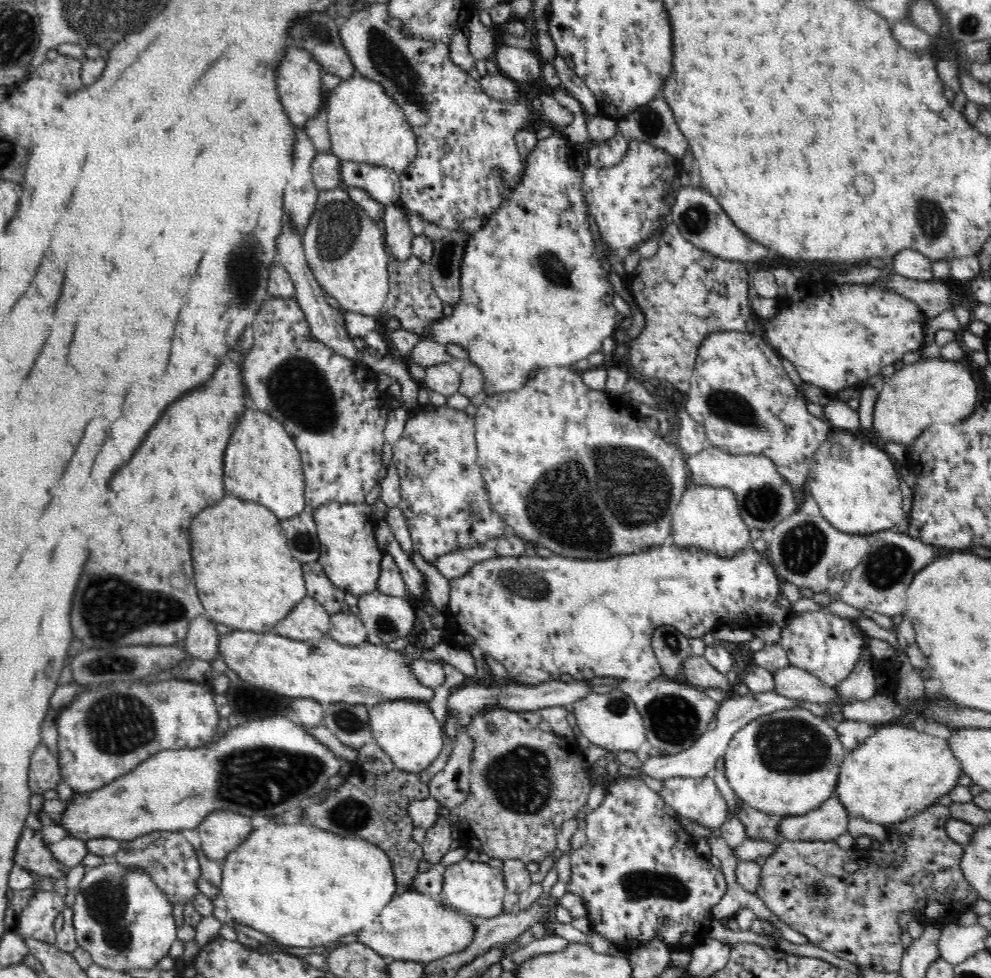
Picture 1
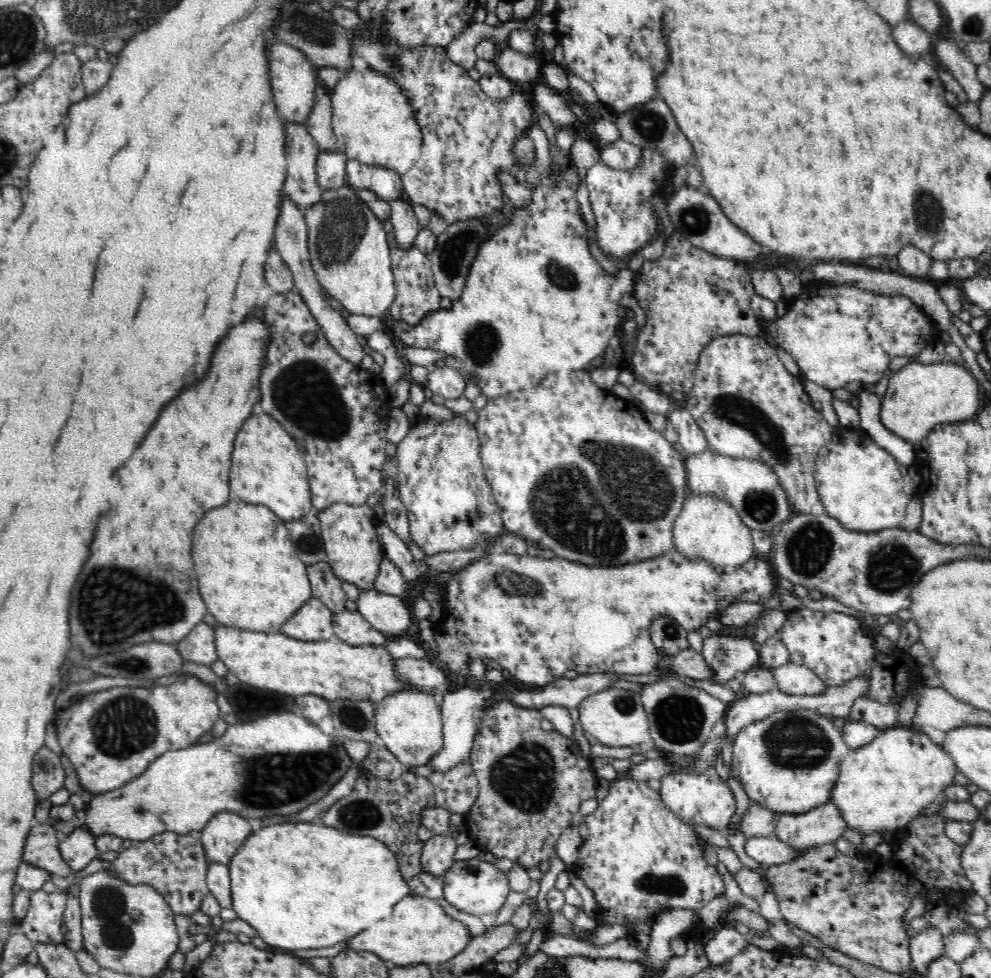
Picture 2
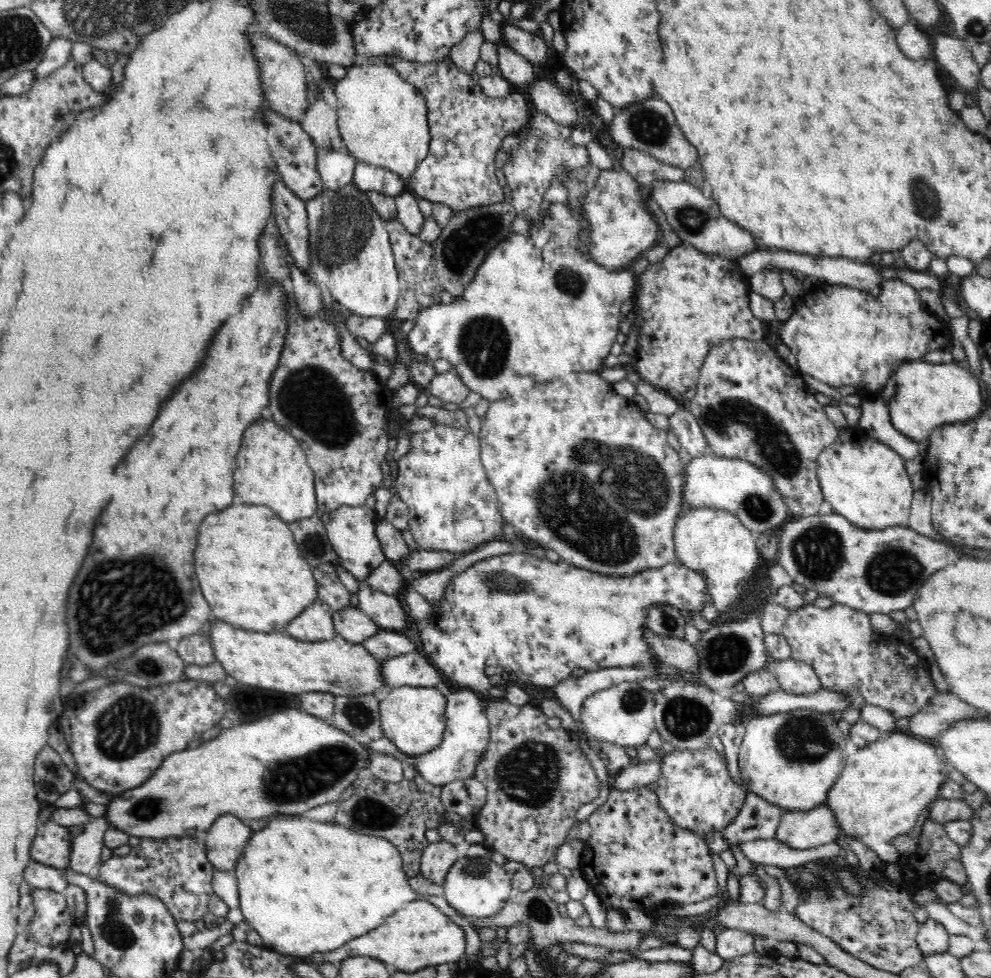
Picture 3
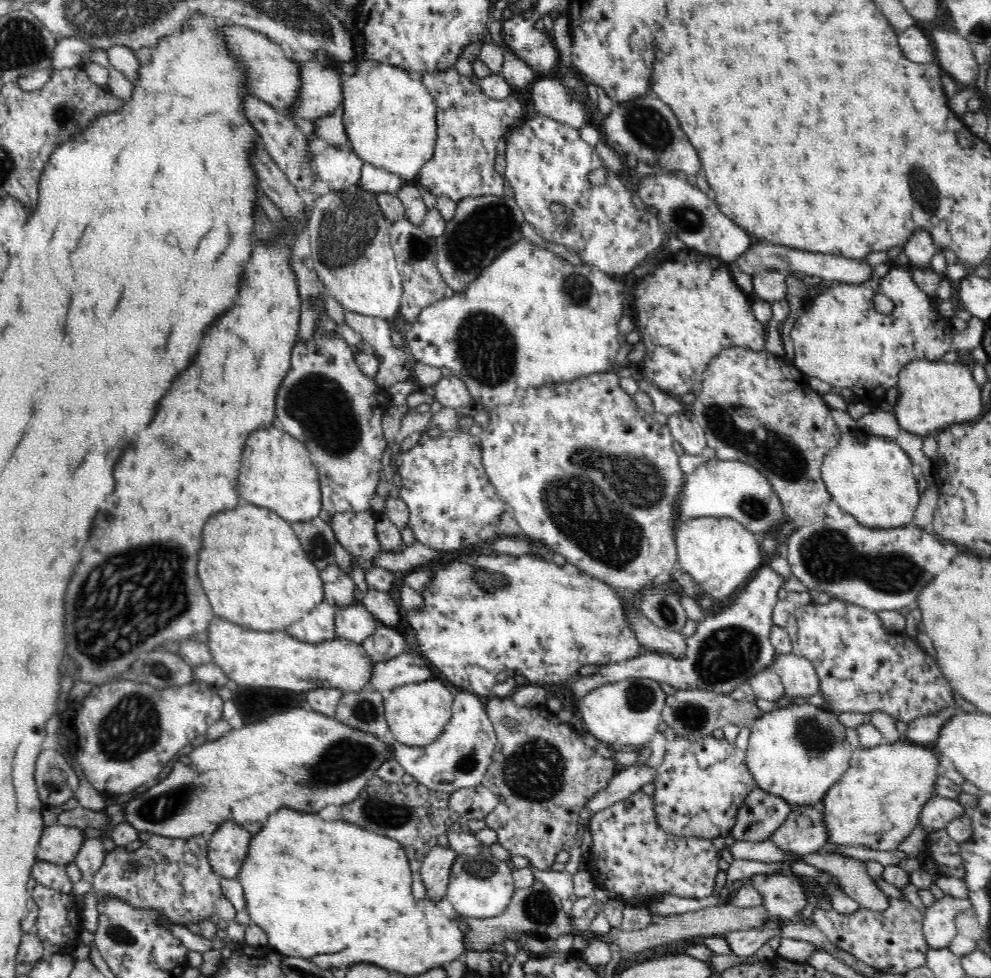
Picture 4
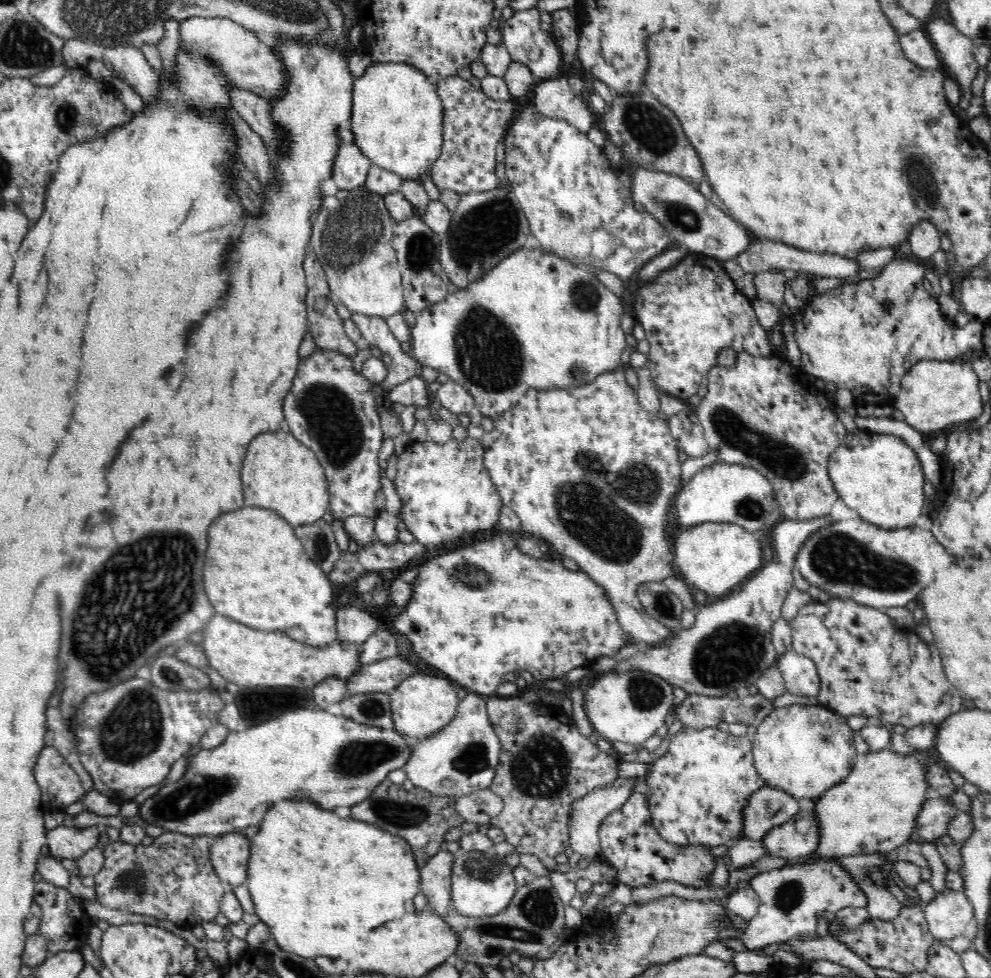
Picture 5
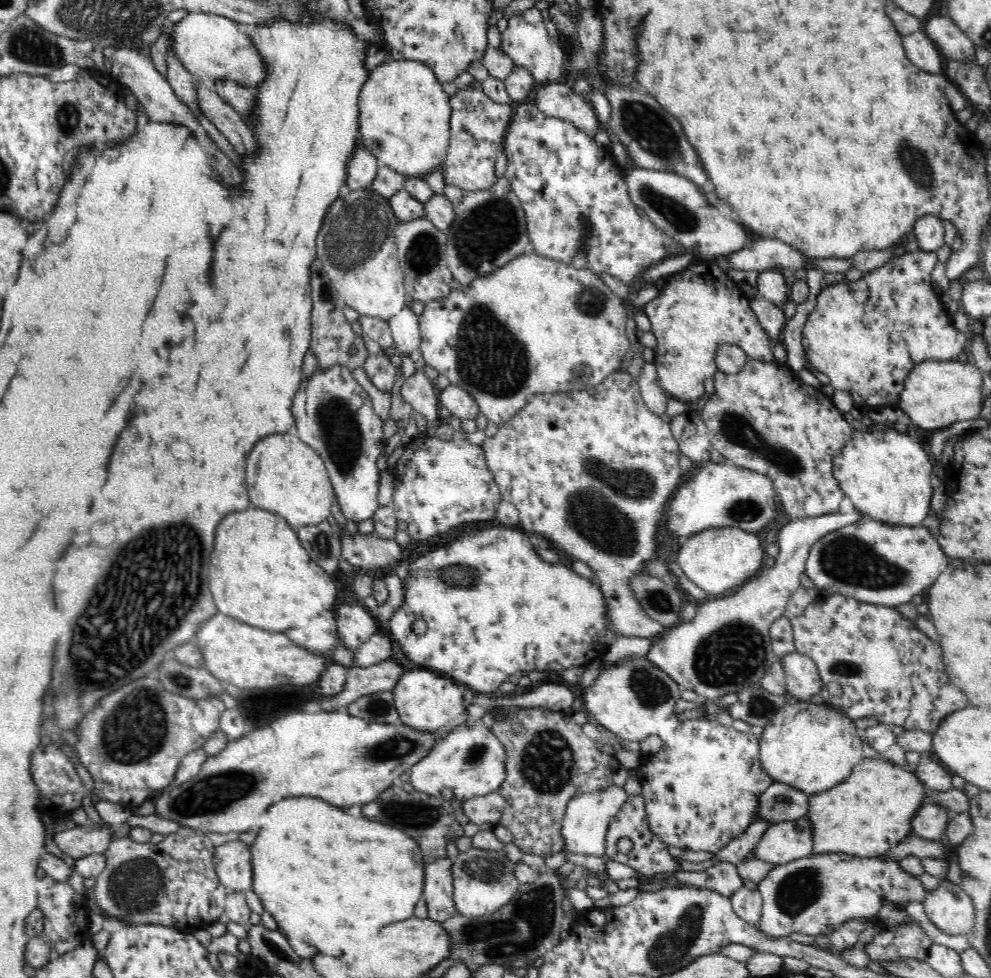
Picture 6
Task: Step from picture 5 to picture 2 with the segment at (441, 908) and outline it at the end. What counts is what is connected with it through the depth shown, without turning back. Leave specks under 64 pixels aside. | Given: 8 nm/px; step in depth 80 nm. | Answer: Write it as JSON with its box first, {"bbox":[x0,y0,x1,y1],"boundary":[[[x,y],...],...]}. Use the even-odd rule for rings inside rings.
{"bbox":[421,835,456,876],"boundary":[[[433,835],[424,842],[421,854],[423,872],[434,876],[443,875],[454,864],[456,852],[455,835]]]}

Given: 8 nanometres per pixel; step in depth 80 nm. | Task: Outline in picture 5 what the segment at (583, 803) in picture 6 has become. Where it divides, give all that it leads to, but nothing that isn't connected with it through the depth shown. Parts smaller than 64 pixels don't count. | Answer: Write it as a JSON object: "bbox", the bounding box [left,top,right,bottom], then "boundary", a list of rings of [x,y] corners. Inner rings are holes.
{"bbox":[569,778,641,860],"boundary":[[[641,778],[616,779],[611,785],[598,786],[592,792],[585,794],[572,804],[569,819],[569,852],[579,852],[582,857],[596,860],[600,854],[600,839],[598,839],[598,828],[602,819],[606,819],[612,812],[619,810],[633,792],[633,782]]]}

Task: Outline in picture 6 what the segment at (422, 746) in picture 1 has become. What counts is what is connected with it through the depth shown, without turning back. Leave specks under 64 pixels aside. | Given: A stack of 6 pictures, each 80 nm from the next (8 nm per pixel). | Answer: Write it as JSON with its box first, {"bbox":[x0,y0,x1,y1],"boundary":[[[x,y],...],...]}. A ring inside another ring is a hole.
{"bbox":[391,668,464,740],"boundary":[[[428,668],[402,674],[391,692],[402,723],[413,730],[435,734],[437,740],[448,734],[452,725],[463,720],[464,692],[460,690],[458,683]]]}

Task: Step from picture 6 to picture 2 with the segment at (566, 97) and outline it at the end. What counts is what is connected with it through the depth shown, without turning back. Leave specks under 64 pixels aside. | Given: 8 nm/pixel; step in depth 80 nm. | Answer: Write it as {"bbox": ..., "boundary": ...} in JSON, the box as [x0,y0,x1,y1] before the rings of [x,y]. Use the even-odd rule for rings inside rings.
{"bbox":[534,83,576,128],"boundary":[[[542,83],[534,87],[534,100],[558,128],[576,125],[574,112],[566,105],[566,99],[550,85]]]}

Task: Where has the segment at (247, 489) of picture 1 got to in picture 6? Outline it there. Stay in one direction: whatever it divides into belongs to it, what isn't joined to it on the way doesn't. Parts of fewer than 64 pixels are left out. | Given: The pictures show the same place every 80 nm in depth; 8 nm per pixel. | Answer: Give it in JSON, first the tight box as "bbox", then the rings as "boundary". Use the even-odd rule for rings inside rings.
{"bbox":[246,433,334,530],"boundary":[[[286,433],[260,440],[248,456],[246,484],[250,506],[280,515],[295,530],[318,525],[332,512],[334,489],[326,465],[300,436]]]}

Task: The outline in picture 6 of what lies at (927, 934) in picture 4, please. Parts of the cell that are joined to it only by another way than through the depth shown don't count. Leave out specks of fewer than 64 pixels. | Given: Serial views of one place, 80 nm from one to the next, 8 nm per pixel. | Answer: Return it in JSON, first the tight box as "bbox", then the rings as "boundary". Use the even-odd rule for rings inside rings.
{"bbox":[922,880,975,935],"boundary":[[[944,880],[937,889],[922,900],[928,919],[950,935],[961,935],[975,926],[975,908],[972,899],[960,885]]]}

